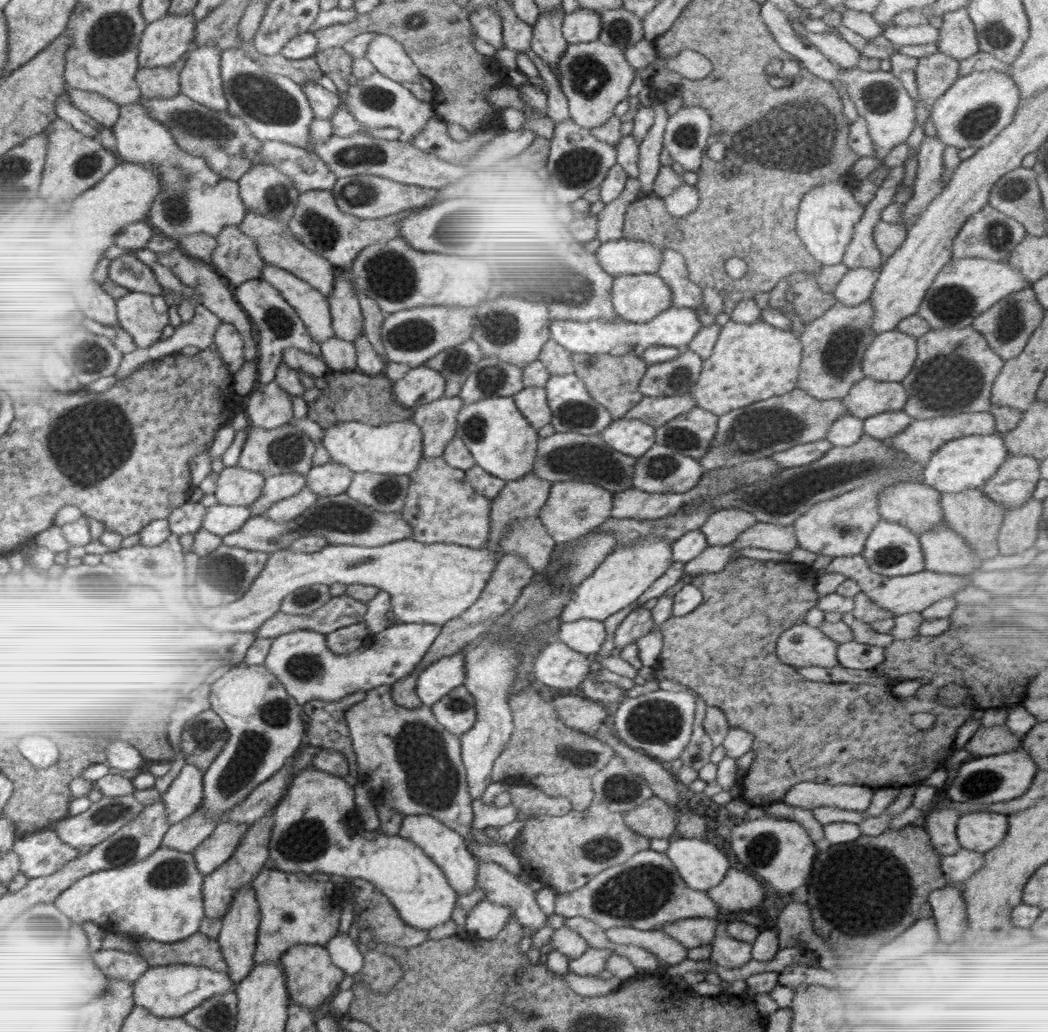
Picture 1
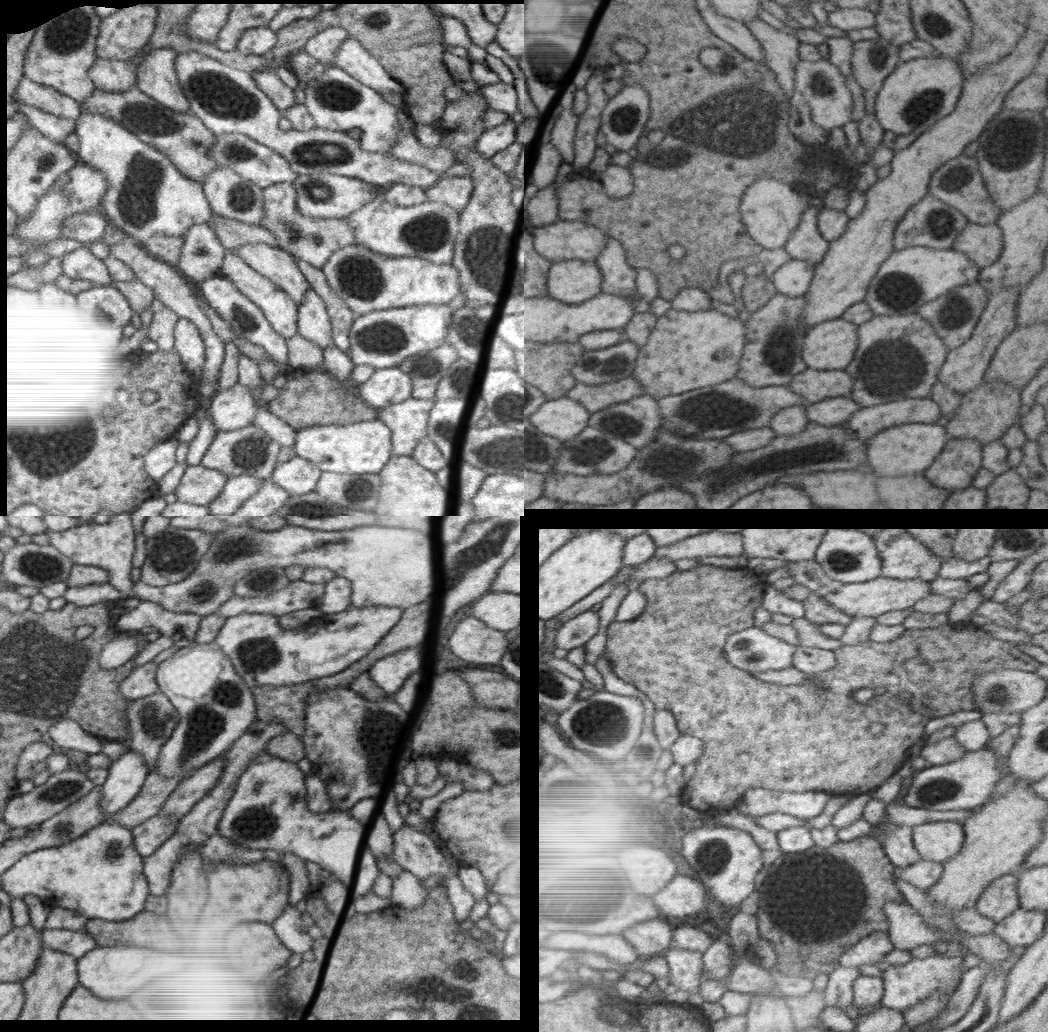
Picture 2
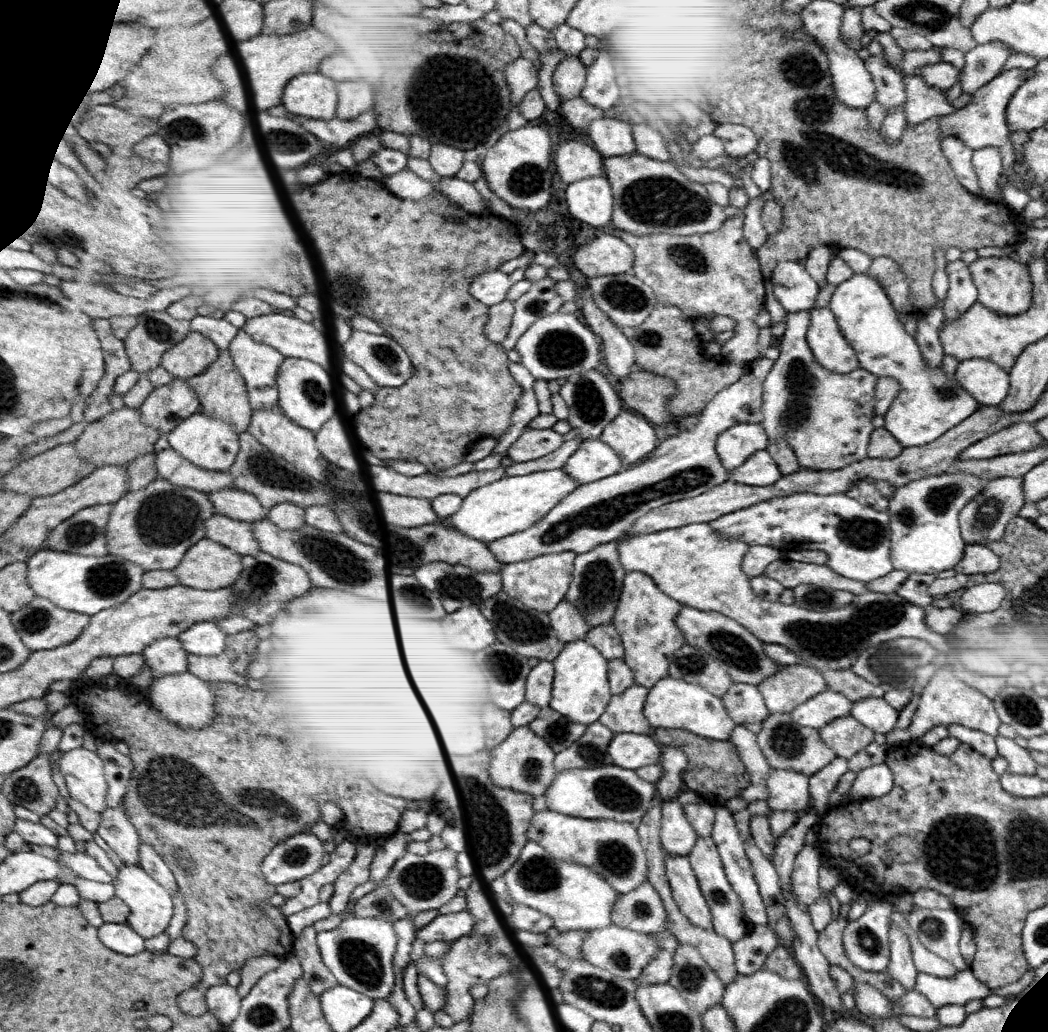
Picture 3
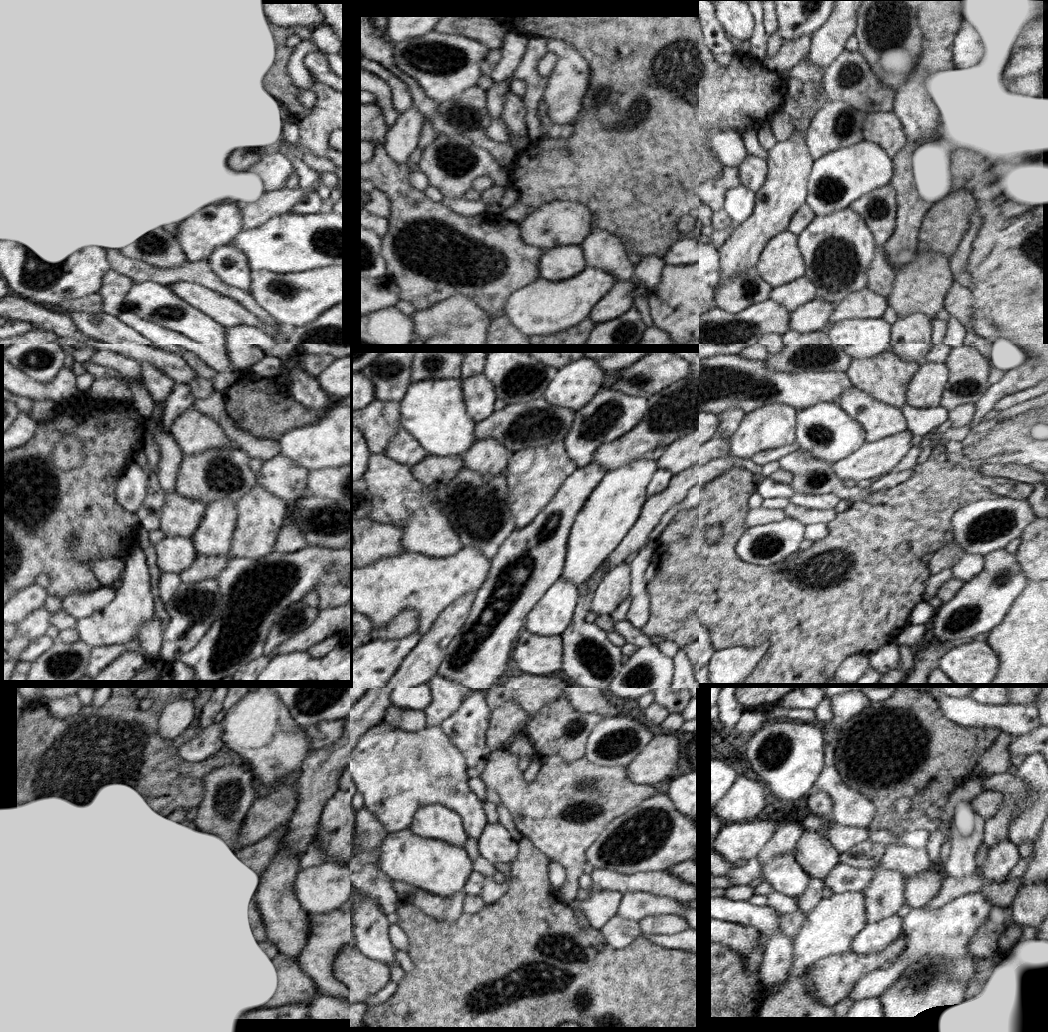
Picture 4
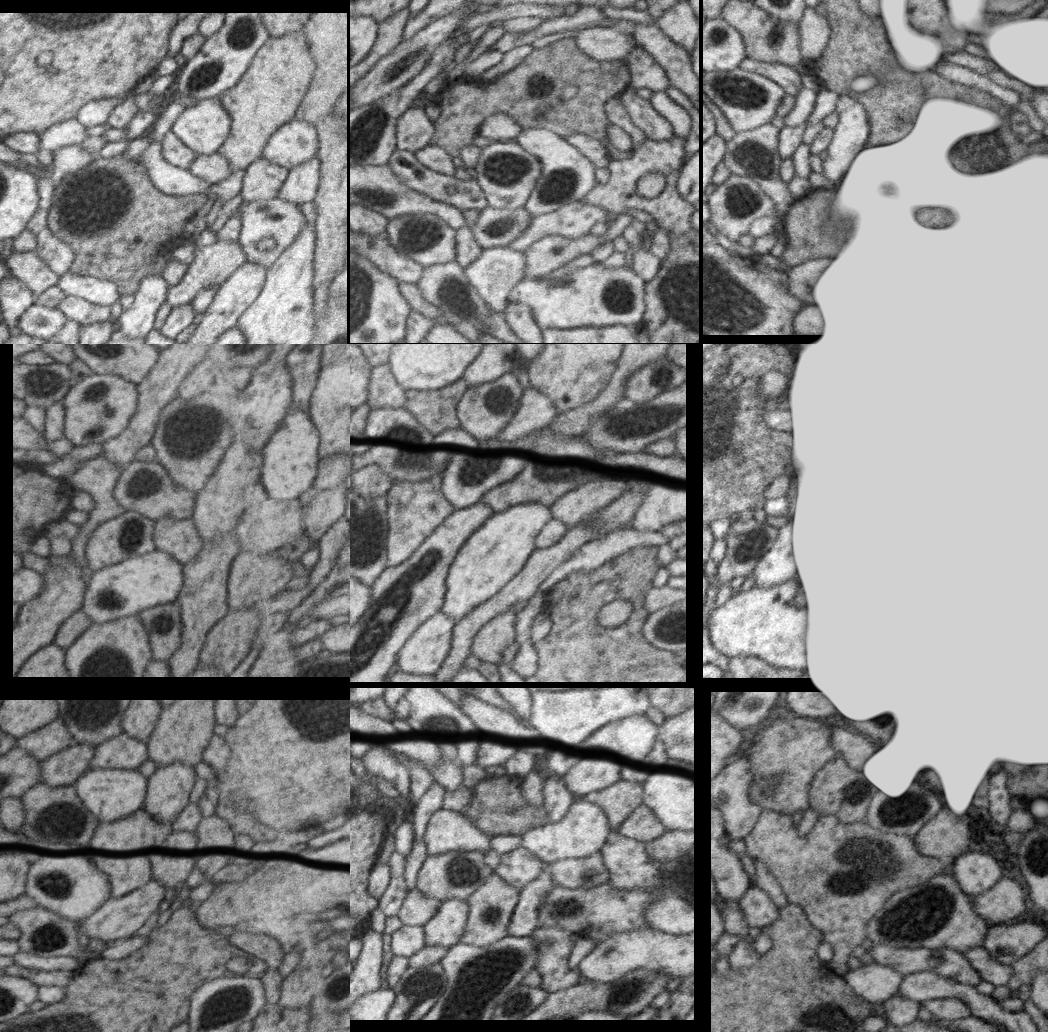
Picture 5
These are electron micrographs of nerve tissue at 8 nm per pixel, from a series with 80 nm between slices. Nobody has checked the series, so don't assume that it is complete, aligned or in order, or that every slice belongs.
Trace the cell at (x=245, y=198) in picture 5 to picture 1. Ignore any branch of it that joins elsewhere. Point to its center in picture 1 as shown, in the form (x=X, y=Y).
(x=1043, y=890)

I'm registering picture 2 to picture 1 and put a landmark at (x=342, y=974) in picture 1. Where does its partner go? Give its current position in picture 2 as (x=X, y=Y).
(x=288, y=957)

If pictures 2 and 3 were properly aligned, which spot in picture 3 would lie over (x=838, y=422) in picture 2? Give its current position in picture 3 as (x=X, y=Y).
(x=246, y=495)

